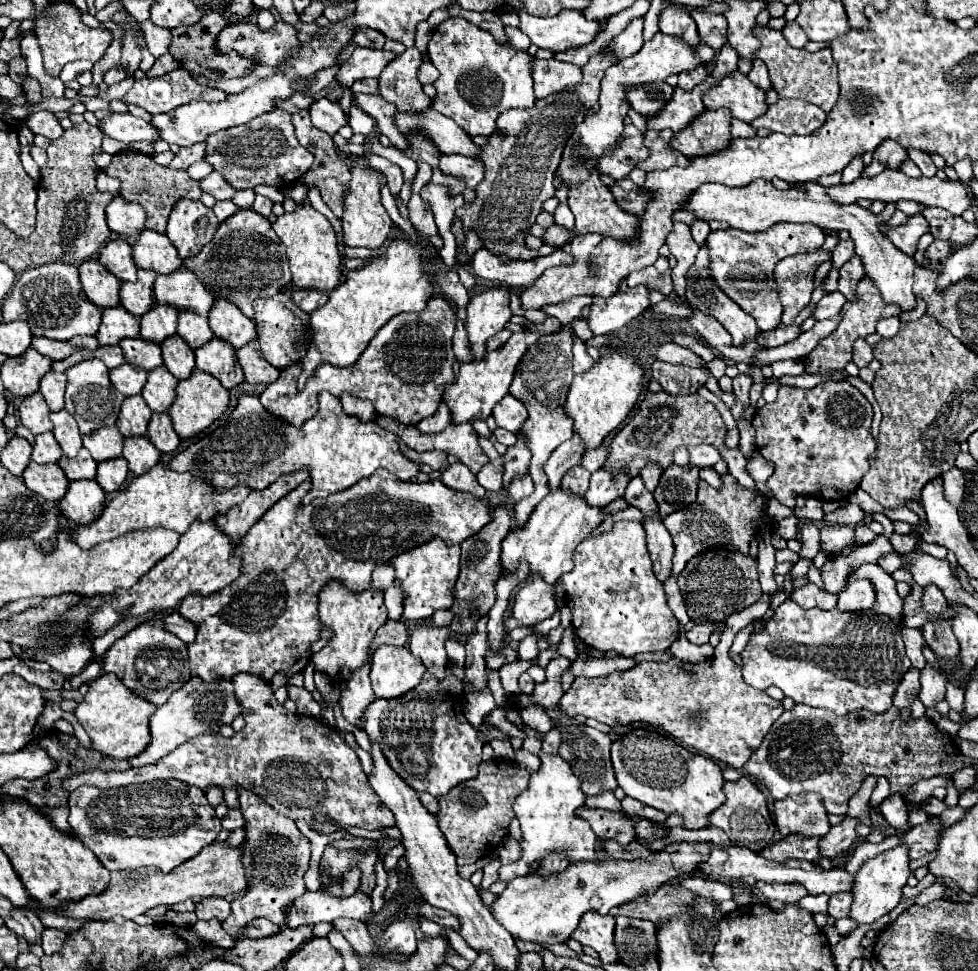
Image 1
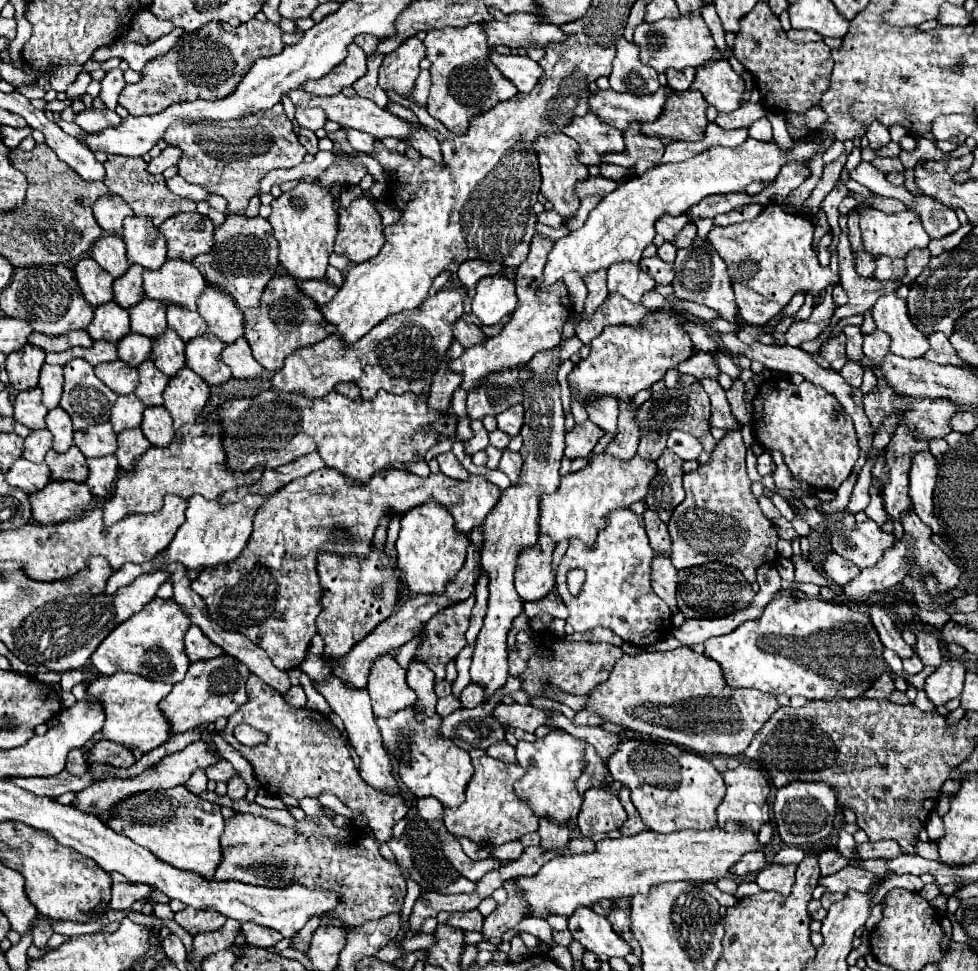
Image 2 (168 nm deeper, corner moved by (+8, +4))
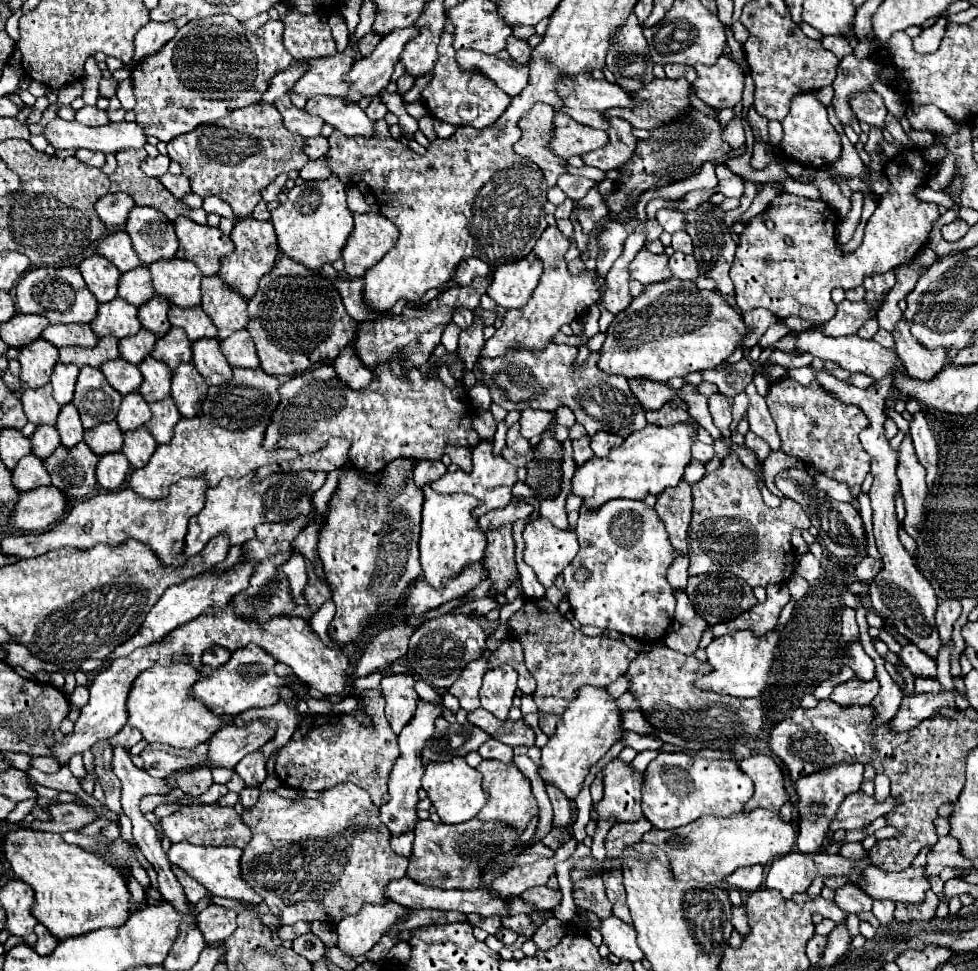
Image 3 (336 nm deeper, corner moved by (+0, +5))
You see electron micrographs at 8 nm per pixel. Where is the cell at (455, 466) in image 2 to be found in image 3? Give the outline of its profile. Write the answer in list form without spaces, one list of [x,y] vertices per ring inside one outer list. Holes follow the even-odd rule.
[[[447,446],[445,452],[449,454],[451,462],[457,464],[461,470],[471,472],[471,450],[463,448],[463,446]]]

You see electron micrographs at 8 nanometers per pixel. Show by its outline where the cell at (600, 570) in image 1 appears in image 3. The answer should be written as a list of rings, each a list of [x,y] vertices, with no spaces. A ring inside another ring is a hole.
[[[609,500],[609,504],[605,504],[605,508],[597,508],[597,512],[581,512],[577,522],[577,538],[581,548],[563,570],[565,588],[569,590],[567,598],[575,620],[579,620],[581,626],[599,626],[629,634],[639,642],[663,640],[673,622],[675,610],[675,596],[665,578],[665,572],[673,562],[673,546],[669,544],[665,524],[661,524],[657,512],[653,512],[653,508],[649,508],[643,500]],[[579,568],[589,570],[589,578],[583,584],[575,580],[575,572]]]

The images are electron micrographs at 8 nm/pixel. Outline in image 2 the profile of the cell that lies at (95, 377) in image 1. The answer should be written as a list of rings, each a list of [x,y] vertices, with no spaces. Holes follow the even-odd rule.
[[[73,359],[63,367],[63,377],[65,377],[63,397],[61,397],[59,405],[61,405],[61,409],[65,409],[71,415],[75,431],[87,429],[89,425],[97,425],[97,423],[107,423],[111,405],[115,403],[117,395],[103,381],[97,379],[93,367],[85,359]]]

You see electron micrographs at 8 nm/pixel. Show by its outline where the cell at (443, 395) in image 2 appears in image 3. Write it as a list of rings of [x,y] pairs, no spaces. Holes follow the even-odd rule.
[[[475,316],[473,324],[467,330],[463,330],[461,336],[459,336],[457,354],[465,362],[465,370],[473,370],[475,360],[479,358],[483,344],[485,344],[485,340],[483,340],[483,320],[479,316]]]

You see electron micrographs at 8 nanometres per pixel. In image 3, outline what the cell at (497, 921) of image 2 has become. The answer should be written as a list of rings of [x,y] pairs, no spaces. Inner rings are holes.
[[[537,886],[537,888],[529,888],[521,894],[521,898],[525,902],[535,904],[541,910],[553,910],[559,902],[561,902],[561,890],[551,890],[547,886]]]

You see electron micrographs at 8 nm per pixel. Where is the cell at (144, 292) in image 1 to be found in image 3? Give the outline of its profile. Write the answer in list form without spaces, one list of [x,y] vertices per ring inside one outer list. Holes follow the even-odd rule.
[[[139,266],[135,270],[129,270],[129,272],[121,274],[121,278],[119,278],[119,296],[133,306],[141,306],[149,298],[153,298],[155,290],[153,290],[153,284],[151,284],[149,268]]]

